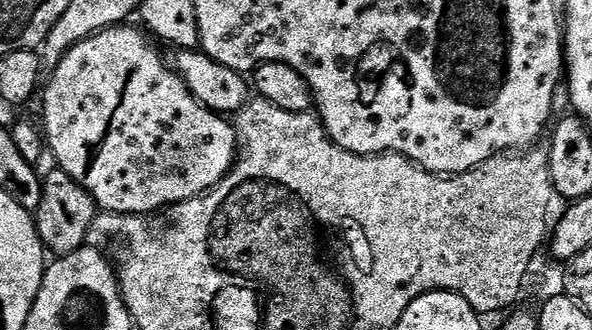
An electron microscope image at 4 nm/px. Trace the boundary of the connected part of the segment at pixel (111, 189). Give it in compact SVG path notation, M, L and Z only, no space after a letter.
M118 25L116 27L108 27L106 31L100 31L98 35L92 35L91 37L87 37L76 43L72 49L70 49L67 54L62 57L59 61L59 65L57 67L52 68L50 77L48 76L47 82L43 87L43 95L45 91L45 123L43 122L43 134L45 137L45 141L48 147L48 150L51 152L51 155L54 155L57 158L56 166L60 168L60 170L67 172L68 175L74 181L74 184L80 185L83 190L92 197L94 204L100 210L103 211L113 211L116 215L140 215L142 217L152 216L152 211L161 211L166 207L166 209L172 208L174 205L179 203L185 203L188 199L193 199L196 195L203 195L206 191L210 191L213 186L217 184L220 179L225 176L230 168L233 167L234 163L237 161L237 157L239 154L239 144L237 141L237 128L234 126L232 122L226 116L217 114L216 111L212 111L211 109L207 109L202 103L200 103L196 97L190 93L187 89L187 85L184 81L177 76L176 71L173 70L172 66L167 62L167 59L164 59L161 56L162 48L158 46L156 42L140 26L134 25L134 27L125 27L129 25Z

